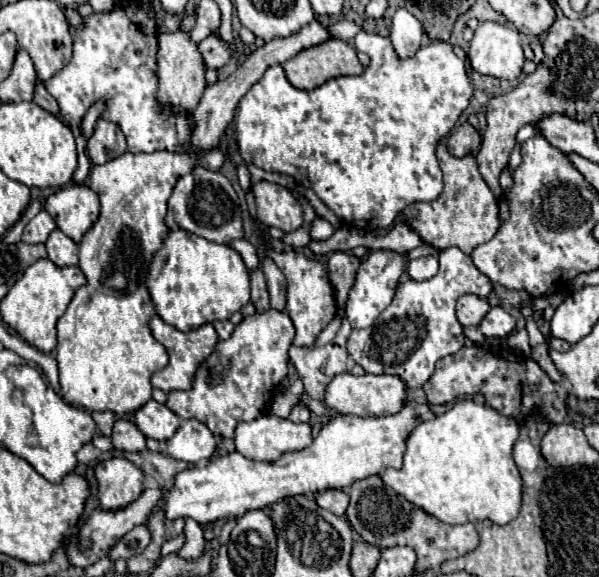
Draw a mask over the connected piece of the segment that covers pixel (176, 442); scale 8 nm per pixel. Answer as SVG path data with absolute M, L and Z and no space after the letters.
M182 420L182 426L174 438L164 442L148 438L146 444L152 452L188 464L198 464L200 460L208 460L216 450L216 440L212 432L198 420Z

